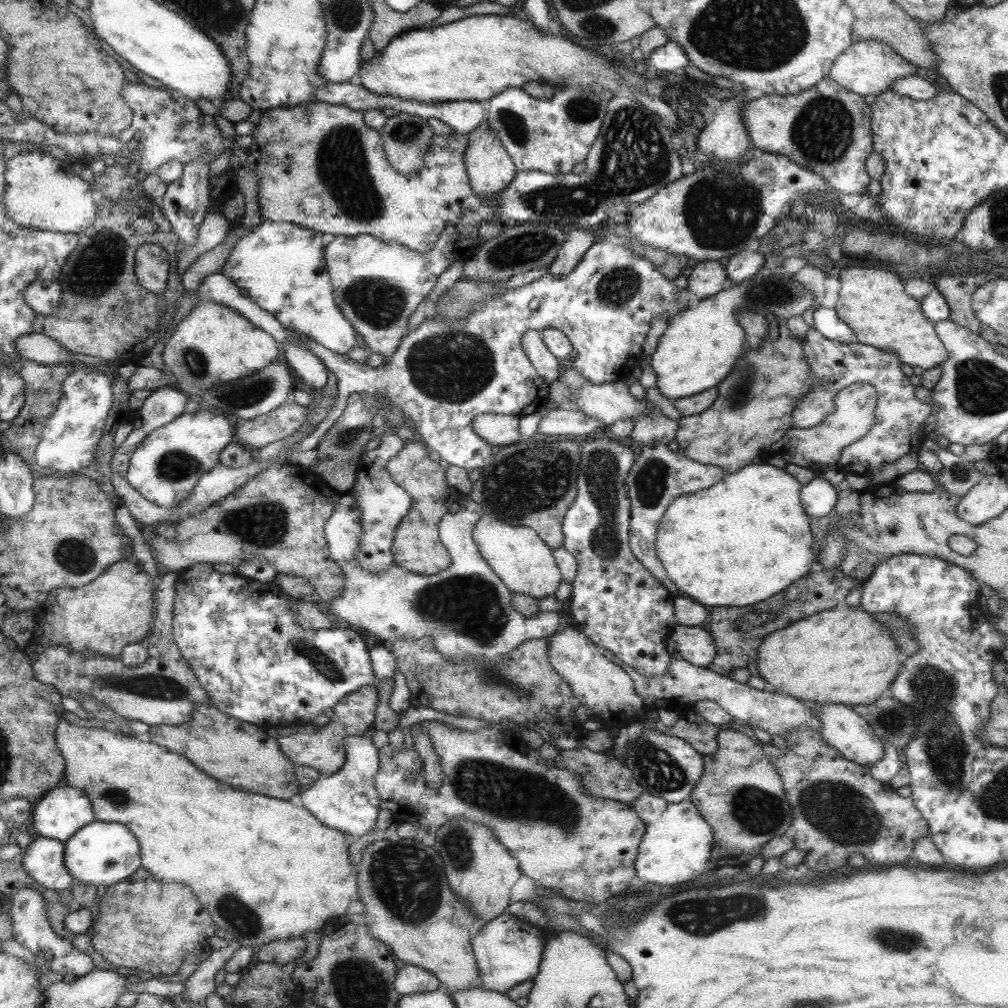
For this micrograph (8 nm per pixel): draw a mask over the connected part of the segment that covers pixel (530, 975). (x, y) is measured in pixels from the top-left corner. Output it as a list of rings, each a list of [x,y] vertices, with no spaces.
[[[508,911],[504,912],[476,929],[474,953],[479,965],[478,984],[484,989],[507,994],[512,986],[534,979],[538,974],[538,962],[543,960],[544,949],[544,938],[518,930],[518,918]]]

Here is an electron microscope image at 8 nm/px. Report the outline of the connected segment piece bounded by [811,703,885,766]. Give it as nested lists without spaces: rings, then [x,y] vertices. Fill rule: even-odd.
[[[824,703],[821,705],[812,704],[811,709],[823,723],[822,737],[834,750],[838,750],[844,758],[851,759],[852,762],[859,763],[862,766],[870,766],[884,756],[883,740],[875,734],[874,728],[870,723],[859,715],[853,707],[843,704]]]

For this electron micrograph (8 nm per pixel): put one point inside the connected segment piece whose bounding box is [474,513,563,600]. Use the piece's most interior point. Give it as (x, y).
(526, 564)

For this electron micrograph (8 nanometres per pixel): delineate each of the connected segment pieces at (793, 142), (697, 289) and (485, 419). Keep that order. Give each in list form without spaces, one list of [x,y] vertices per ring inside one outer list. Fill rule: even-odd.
[[[829,76],[820,81],[812,89],[798,94],[765,95],[759,99],[746,100],[742,108],[743,124],[755,147],[772,154],[784,154],[786,158],[806,166],[827,180],[828,186],[840,195],[861,194],[867,192],[871,184],[867,171],[867,158],[874,152],[874,131],[871,121],[874,111],[863,95],[853,93],[840,86]]]
[[[719,261],[693,262],[692,272],[688,276],[688,289],[699,299],[705,299],[719,293],[726,279],[726,267]]]
[[[486,413],[474,418],[476,434],[492,445],[510,446],[525,440],[518,431],[518,424],[518,415]]]

